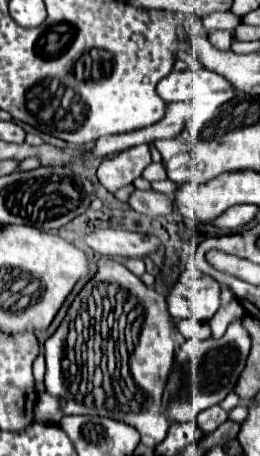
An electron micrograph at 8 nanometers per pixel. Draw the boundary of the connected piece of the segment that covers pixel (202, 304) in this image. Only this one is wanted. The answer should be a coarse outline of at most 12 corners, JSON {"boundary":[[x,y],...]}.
{"boundary":[[184,270],[168,294],[173,318],[212,320],[220,284]]}

